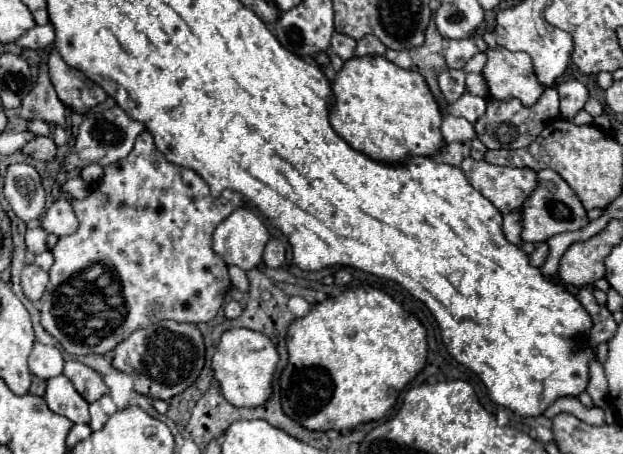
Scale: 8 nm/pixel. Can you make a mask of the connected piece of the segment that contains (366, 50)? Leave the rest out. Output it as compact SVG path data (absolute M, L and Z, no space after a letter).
M366 35L364 39L358 41L356 45L356 57L364 57L364 55L382 55L384 57L386 53L386 47L374 37L374 35Z

